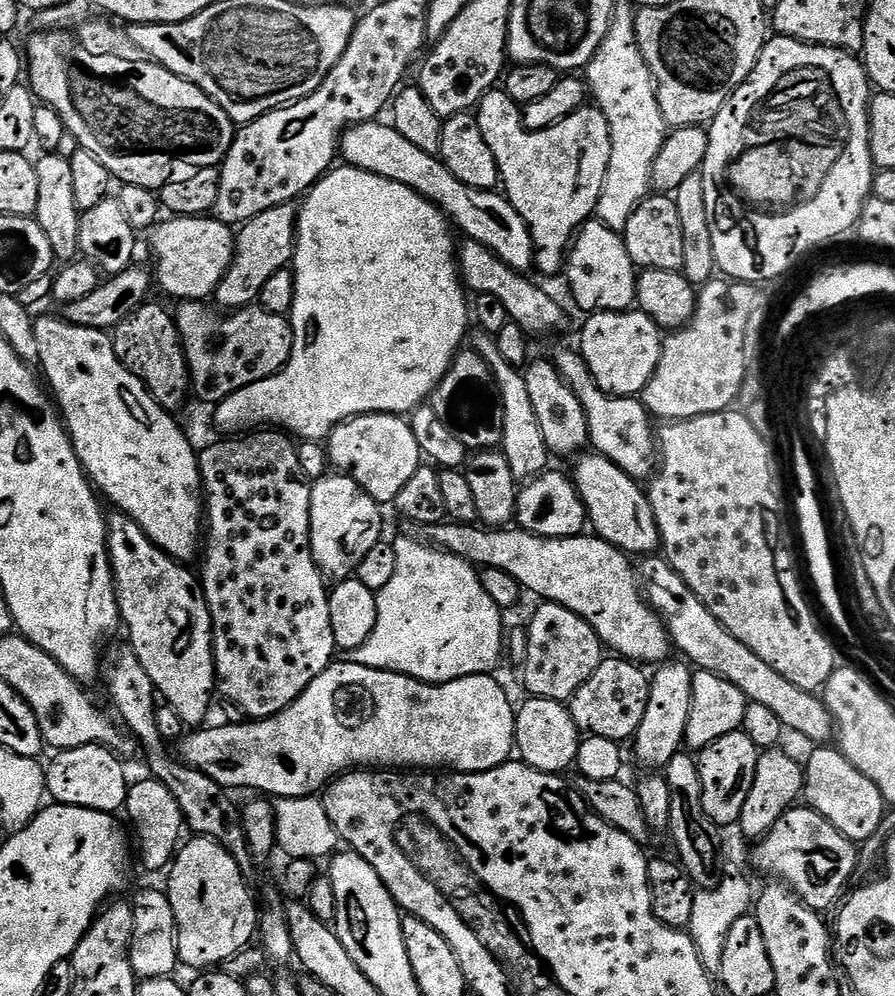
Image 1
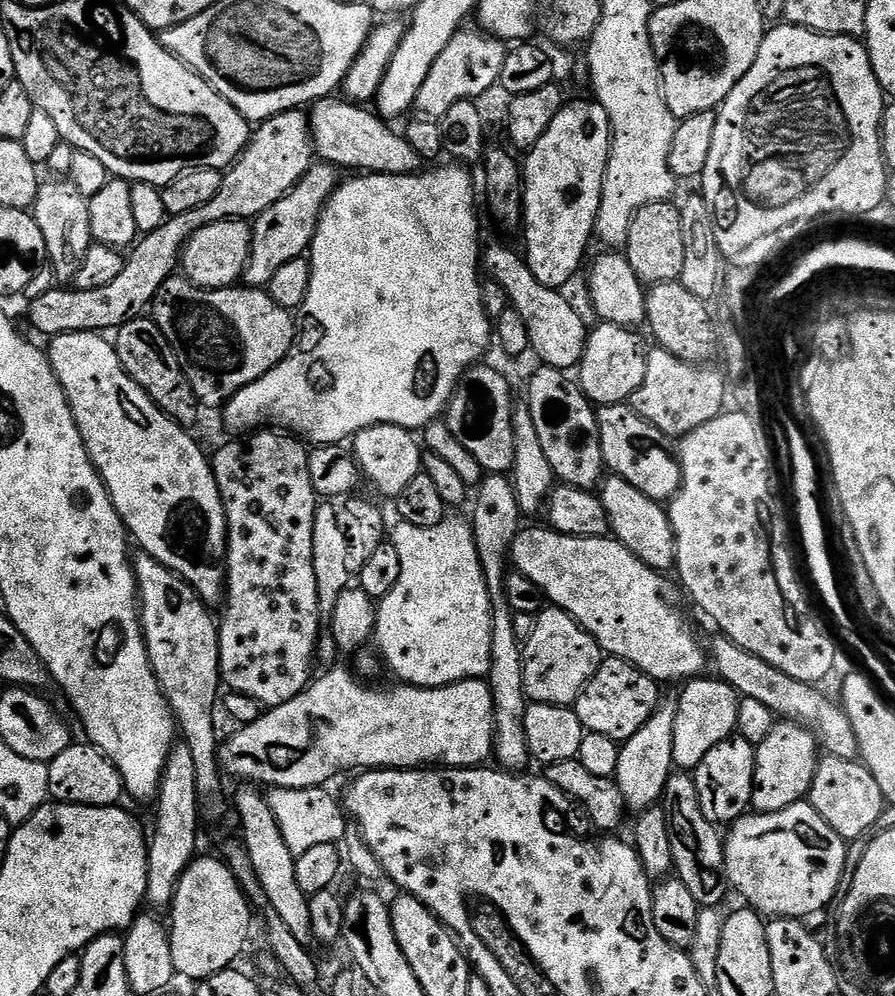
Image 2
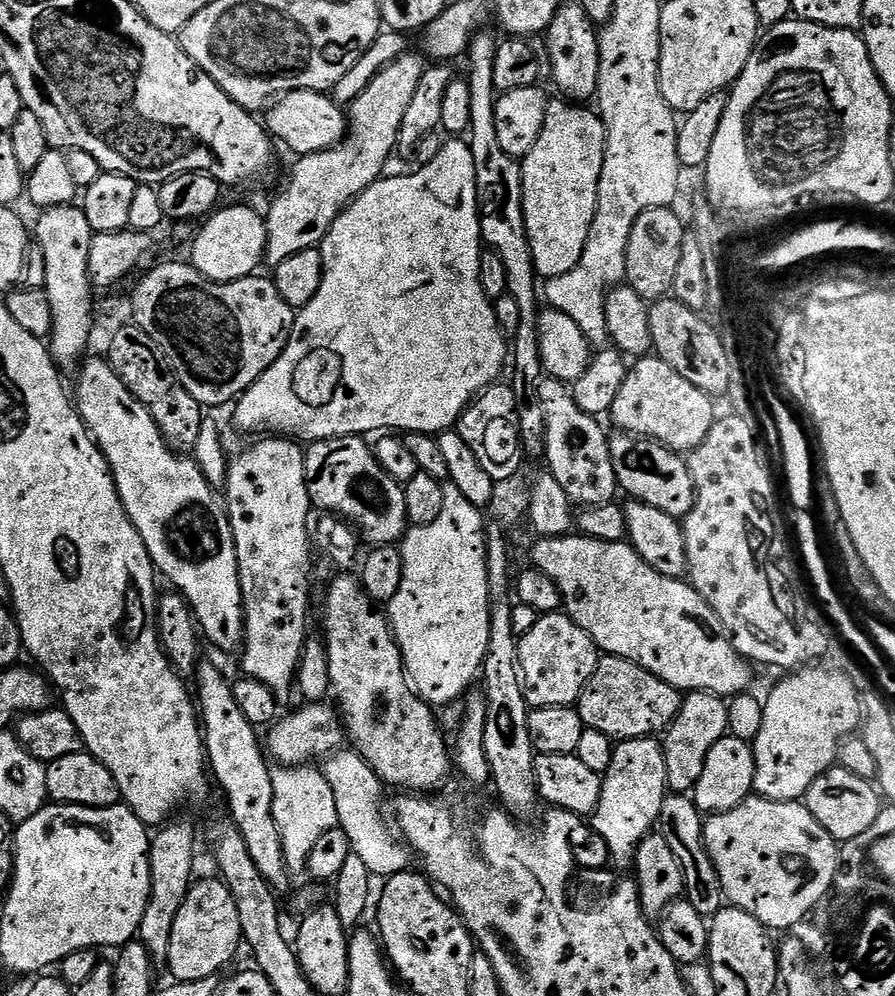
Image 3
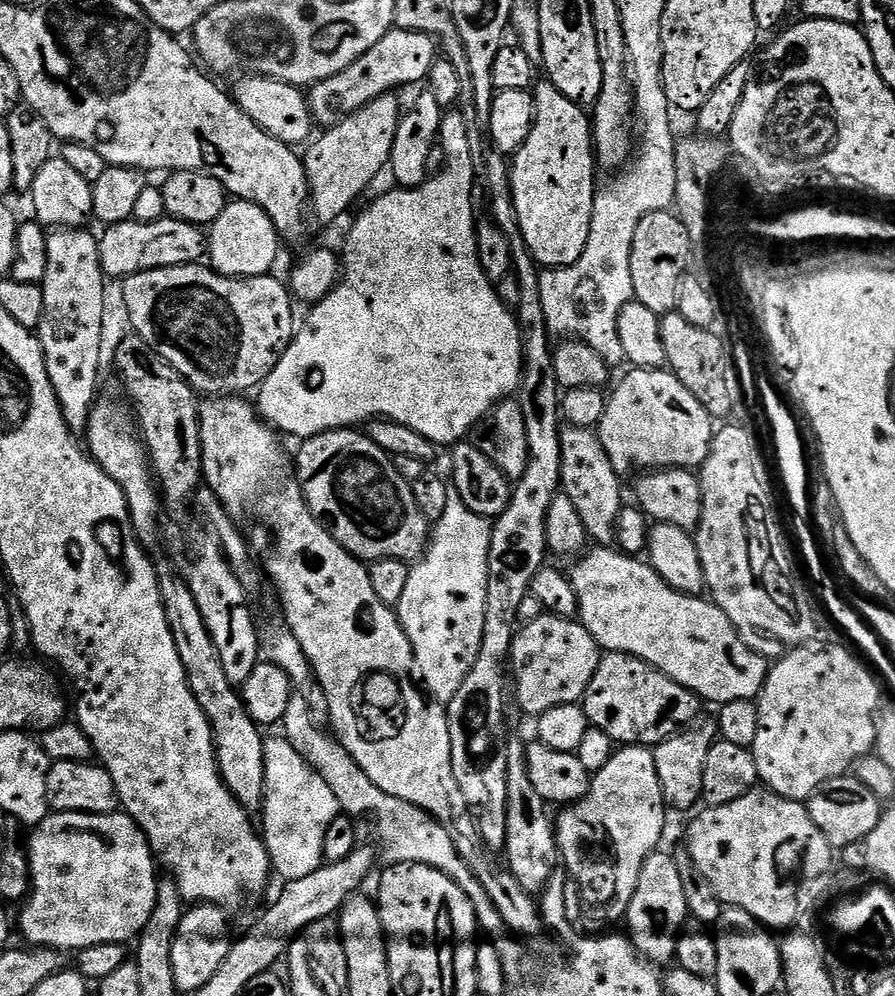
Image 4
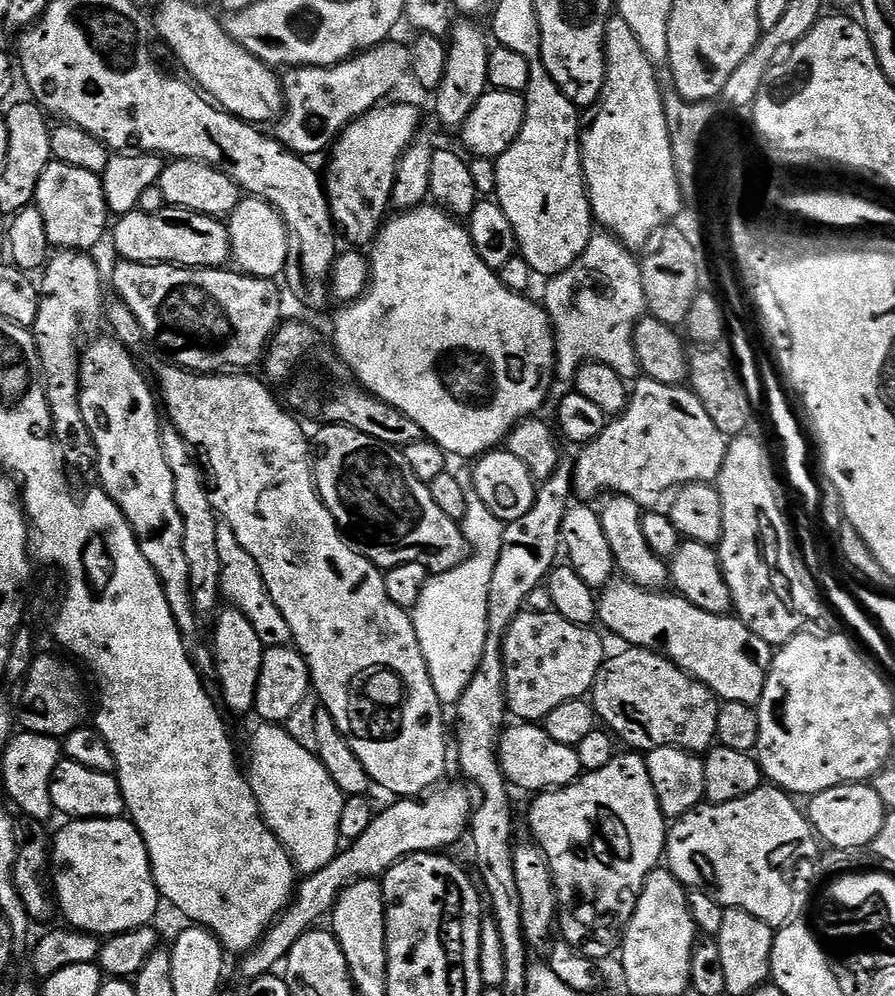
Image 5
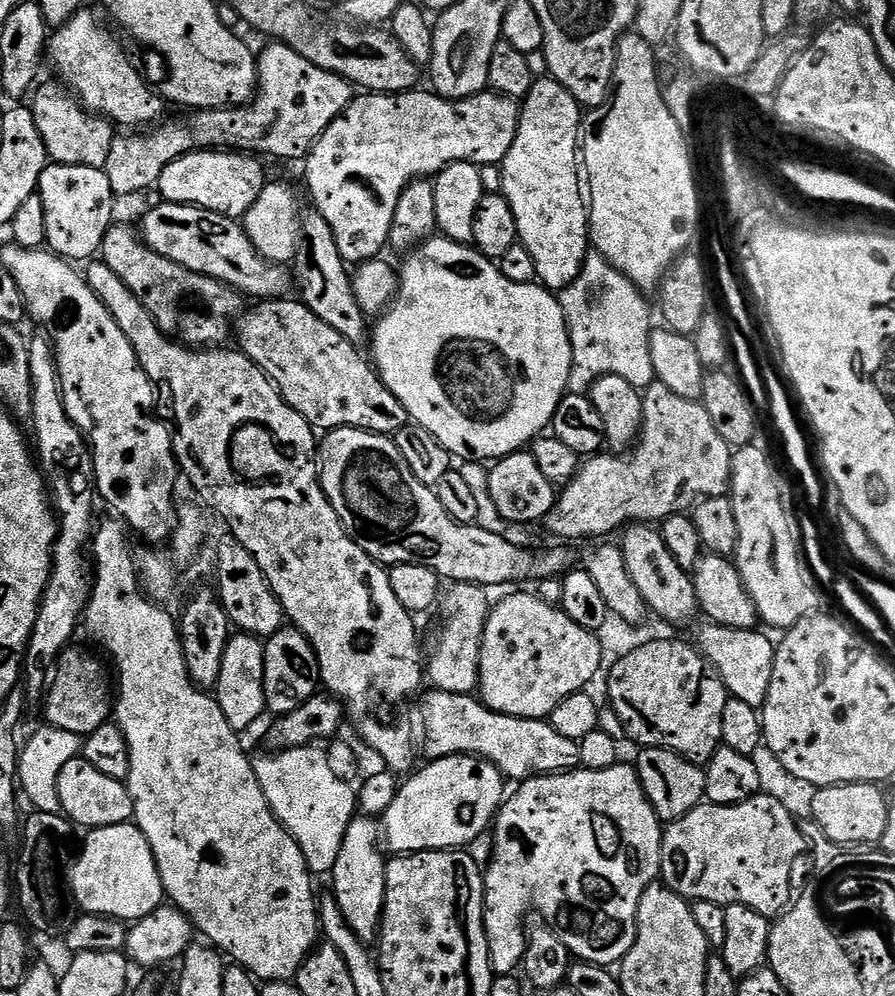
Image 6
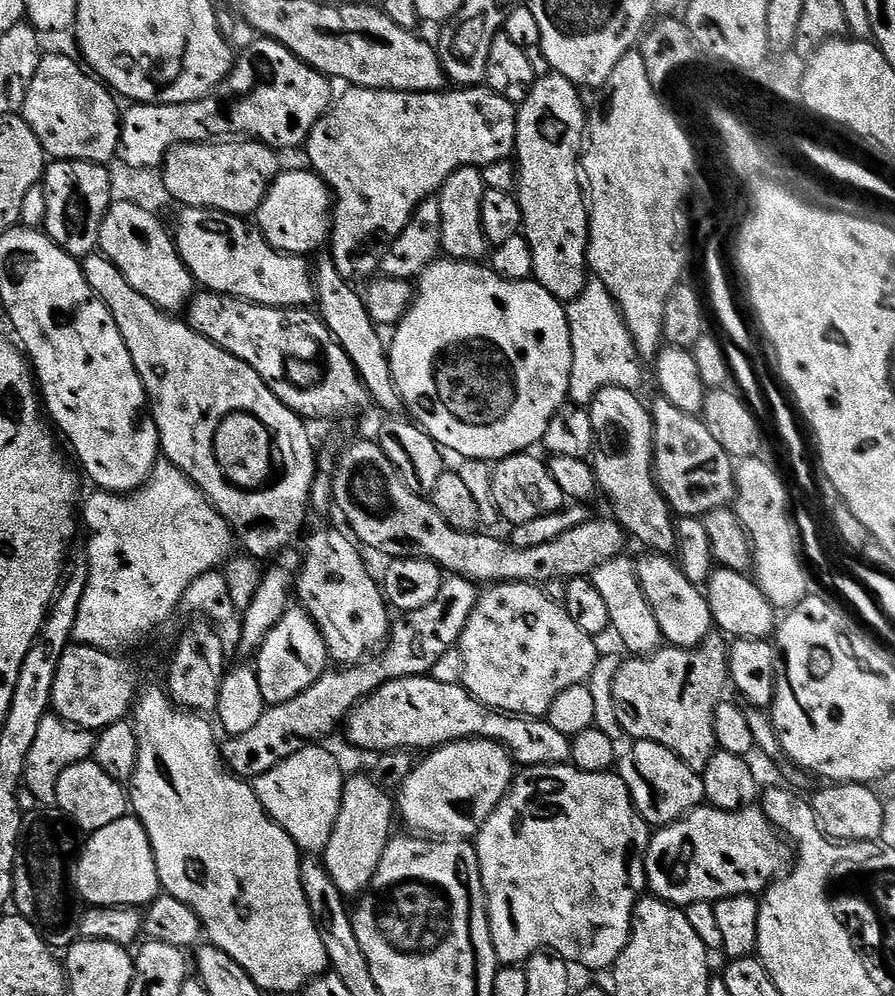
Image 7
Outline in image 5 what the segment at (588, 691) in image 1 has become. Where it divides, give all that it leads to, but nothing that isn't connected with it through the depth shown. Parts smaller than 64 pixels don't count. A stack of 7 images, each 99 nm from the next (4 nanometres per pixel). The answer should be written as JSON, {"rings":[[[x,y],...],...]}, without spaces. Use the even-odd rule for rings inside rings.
{"rings":[[[631,646],[623,650],[625,652],[617,656],[609,655],[605,659],[596,681],[592,683],[590,703],[596,709],[599,723],[618,738],[621,745],[628,744],[624,746],[644,754],[656,748],[707,753],[717,743],[718,710],[721,705],[718,697],[701,680],[683,672],[661,653]]]}

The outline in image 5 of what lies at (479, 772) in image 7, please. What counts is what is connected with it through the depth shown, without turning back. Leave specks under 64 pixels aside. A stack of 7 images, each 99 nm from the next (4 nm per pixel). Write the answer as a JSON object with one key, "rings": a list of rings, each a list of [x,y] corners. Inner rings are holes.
{"rings":[[[440,786],[423,798],[400,798],[385,812],[373,815],[366,834],[351,841],[343,850],[336,853],[330,866],[322,866],[314,874],[304,876],[299,881],[291,904],[280,913],[278,919],[265,931],[264,939],[243,957],[240,972],[248,980],[267,976],[275,966],[283,965],[288,952],[302,938],[302,934],[313,931],[320,919],[327,917],[336,907],[336,900],[348,885],[356,880],[383,877],[393,864],[412,856],[415,852],[436,852],[444,850],[460,835],[467,833],[474,811],[474,800],[468,797],[469,789],[444,788]],[[468,791],[468,792],[467,792]],[[433,795],[433,796],[432,796]],[[348,848],[348,849],[347,849]]]}

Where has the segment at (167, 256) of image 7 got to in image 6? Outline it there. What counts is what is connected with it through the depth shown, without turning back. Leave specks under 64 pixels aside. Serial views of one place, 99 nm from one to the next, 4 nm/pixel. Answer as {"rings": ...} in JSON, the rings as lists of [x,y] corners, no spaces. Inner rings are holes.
{"rings":[[[119,224],[109,228],[102,249],[102,262],[126,282],[126,286],[146,306],[161,332],[169,340],[197,350],[224,346],[230,340],[230,329],[241,315],[242,297],[234,288],[220,284],[209,276],[197,276],[144,243],[135,227]]]}

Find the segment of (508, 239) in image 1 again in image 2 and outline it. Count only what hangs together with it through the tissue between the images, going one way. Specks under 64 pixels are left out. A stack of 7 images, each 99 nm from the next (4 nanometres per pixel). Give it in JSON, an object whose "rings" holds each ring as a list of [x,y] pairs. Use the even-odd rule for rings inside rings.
{"rings":[[[347,98],[317,100],[310,108],[310,131],[315,155],[337,169],[358,168],[375,175],[411,175],[422,164],[405,135],[394,132],[377,113]]]}

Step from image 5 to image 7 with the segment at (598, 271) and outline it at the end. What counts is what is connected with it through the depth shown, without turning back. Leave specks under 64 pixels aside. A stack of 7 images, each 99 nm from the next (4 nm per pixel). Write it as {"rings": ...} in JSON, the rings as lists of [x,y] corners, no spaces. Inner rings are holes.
{"rings":[[[589,279],[582,294],[567,305],[566,311],[572,343],[572,377],[568,400],[576,406],[587,406],[598,393],[610,386],[640,390],[644,384],[645,361],[610,290],[606,290],[600,280]]]}

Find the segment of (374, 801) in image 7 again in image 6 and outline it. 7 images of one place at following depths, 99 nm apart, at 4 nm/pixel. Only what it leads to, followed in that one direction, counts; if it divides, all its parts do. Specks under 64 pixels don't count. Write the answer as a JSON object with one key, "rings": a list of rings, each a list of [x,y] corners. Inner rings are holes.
{"rings":[[[354,818],[348,823],[342,838],[342,848],[338,850],[338,858],[330,873],[330,892],[336,898],[338,910],[342,910],[342,918],[359,940],[372,942],[379,937],[387,869],[386,856],[382,851],[382,832],[377,821],[372,818]]]}

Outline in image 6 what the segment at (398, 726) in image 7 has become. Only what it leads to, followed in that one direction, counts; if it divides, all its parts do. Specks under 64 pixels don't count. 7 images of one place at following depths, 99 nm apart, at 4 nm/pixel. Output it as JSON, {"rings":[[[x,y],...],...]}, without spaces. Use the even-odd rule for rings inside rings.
{"rings":[[[439,690],[426,692],[419,697],[420,705],[414,719],[419,743],[420,740],[424,743],[425,761],[441,760],[447,756],[478,756],[489,760],[501,776],[515,782],[531,780],[533,776],[551,776],[554,772],[571,772],[580,764],[579,743],[562,738],[548,720],[498,714],[472,694],[450,694]]]}

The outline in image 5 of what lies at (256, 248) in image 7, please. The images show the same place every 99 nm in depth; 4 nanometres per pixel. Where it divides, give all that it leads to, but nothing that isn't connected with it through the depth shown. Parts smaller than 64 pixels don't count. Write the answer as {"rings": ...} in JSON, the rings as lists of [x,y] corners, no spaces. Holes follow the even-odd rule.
{"rings":[[[165,206],[160,212],[139,210],[119,217],[110,230],[110,240],[120,260],[139,264],[179,264],[181,268],[223,268],[232,255],[228,226],[223,219],[204,216],[185,208]]]}

